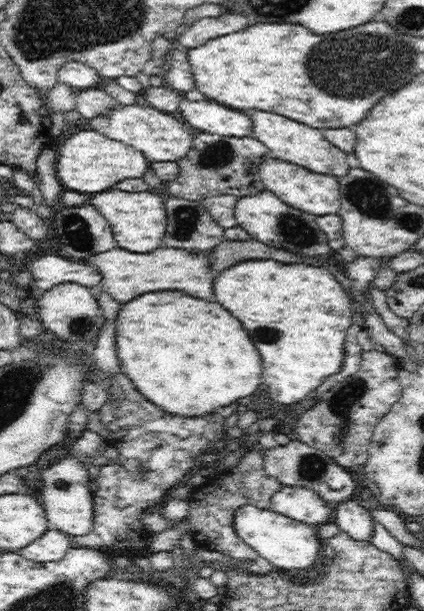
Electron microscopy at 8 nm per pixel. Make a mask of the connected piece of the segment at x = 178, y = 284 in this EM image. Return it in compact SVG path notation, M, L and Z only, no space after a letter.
M159 246L150 252L130 252L125 248L112 248L106 252L95 254L84 260L93 264L102 275L99 288L103 288L109 296L120 303L126 303L144 292L158 290L184 290L194 298L210 298L214 276L210 266L210 250L186 250L185 248L168 248Z

